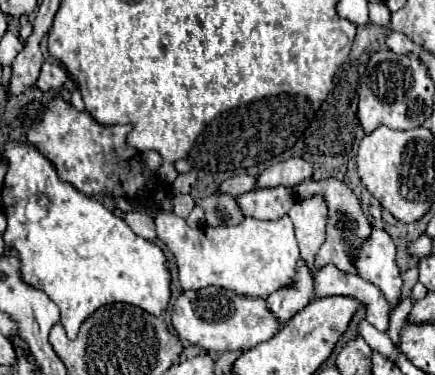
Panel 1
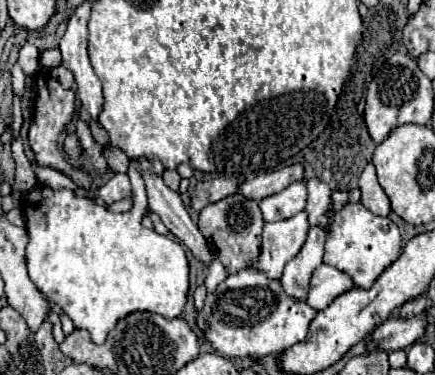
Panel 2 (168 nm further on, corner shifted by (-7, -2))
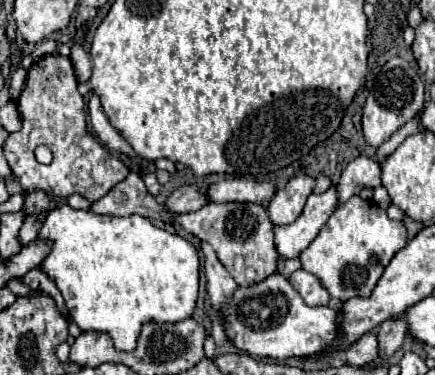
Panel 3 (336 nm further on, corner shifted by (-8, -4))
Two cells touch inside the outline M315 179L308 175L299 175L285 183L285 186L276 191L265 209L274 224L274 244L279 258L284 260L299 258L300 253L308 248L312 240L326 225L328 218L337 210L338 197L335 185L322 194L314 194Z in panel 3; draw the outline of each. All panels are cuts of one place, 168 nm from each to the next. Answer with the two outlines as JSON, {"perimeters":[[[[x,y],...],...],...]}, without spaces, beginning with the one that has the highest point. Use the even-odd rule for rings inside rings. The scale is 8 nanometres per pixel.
{"perimeters":[[[[299,175],[285,183],[285,186],[276,191],[276,195],[273,196],[270,202],[267,202],[265,209],[270,220],[274,225],[291,224],[302,214],[304,205],[307,204],[307,200],[311,194],[313,194],[313,188],[315,186],[315,179],[308,175]]],[[[335,185],[325,190],[322,194],[311,194],[304,205],[303,212],[291,224],[274,225],[274,244],[279,258],[284,260],[299,258],[300,253],[308,248],[312,240],[326,225],[328,218],[337,210],[338,197]]]]}

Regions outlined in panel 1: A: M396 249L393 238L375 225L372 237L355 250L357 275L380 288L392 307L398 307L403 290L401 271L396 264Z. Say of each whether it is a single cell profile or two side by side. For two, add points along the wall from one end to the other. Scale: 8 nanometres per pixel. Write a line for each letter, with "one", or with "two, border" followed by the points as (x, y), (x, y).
A: one

